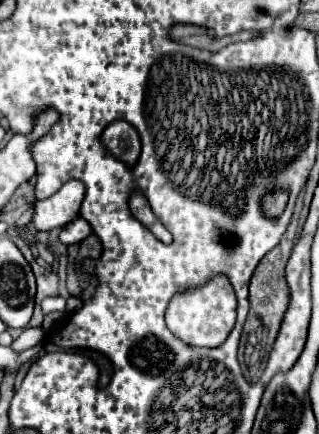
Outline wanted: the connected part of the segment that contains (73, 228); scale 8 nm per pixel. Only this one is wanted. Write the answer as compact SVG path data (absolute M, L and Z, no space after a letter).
M76 218L76 220L68 222L68 224L62 228L59 238L64 244L76 244L76 242L86 240L90 234L92 234L90 224L88 224L84 218Z

